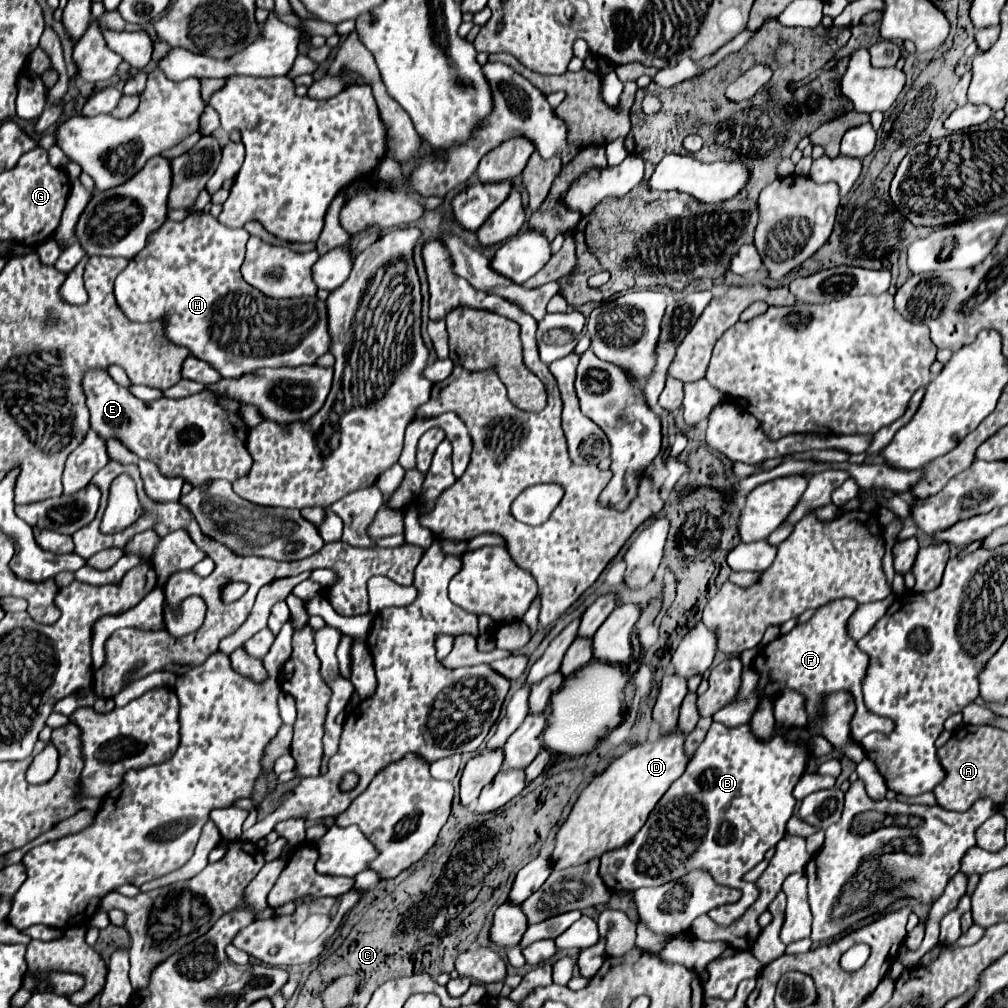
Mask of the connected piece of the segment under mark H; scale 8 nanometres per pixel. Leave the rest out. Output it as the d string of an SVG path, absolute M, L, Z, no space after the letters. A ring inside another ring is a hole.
M205 212L183 222L167 220L117 276L119 308L133 322L163 318L169 340L209 362L223 378L239 378L257 368L315 364L331 346L325 302L317 296L275 300L245 284L239 268L247 240L247 230L231 230Z

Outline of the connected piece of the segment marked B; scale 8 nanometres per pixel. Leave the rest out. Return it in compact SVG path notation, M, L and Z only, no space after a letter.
M713 722L705 740L695 750L685 774L671 784L665 796L657 802L649 814L645 826L629 840L629 844L609 850L601 856L601 876L611 892L637 890L641 886L661 886L669 880L681 878L681 874L705 868L719 884L739 888L743 892L741 900L729 906L717 908L711 920L719 926L729 926L739 920L745 910L759 898L759 888L755 884L743 882L743 874L755 868L765 852L773 848L785 836L785 824L793 814L795 798L793 788L803 776L809 762L809 746L803 742L789 742L783 734L773 734L769 740L759 740L749 724L729 728Z

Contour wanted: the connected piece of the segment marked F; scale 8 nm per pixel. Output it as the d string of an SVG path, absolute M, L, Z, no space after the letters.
M841 598L833 604L825 604L825 608L819 608L807 624L795 626L789 634L783 634L769 646L765 646L763 654L759 652L755 658L755 670L761 676L761 684L757 686L759 696L775 698L777 692L793 688L805 696L811 720L819 714L823 694L849 690L855 696L857 704L857 712L851 722L851 734L857 742L861 742L861 738L869 732L891 732L893 722L885 720L883 716L867 712L867 708L863 706L861 682L869 666L869 656L861 652L857 648L857 642L847 634L847 622L857 608L859 604L853 598Z

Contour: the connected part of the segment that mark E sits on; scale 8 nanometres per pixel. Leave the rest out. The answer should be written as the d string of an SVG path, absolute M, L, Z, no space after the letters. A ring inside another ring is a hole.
M87 370L83 376L85 404L91 414L91 426L103 440L117 438L139 458L153 460L165 476L181 476L193 486L205 480L237 480L251 468L247 452L247 424L239 412L229 412L219 404L217 392L201 390L193 396L153 402L137 400L127 388L115 384L107 370Z

